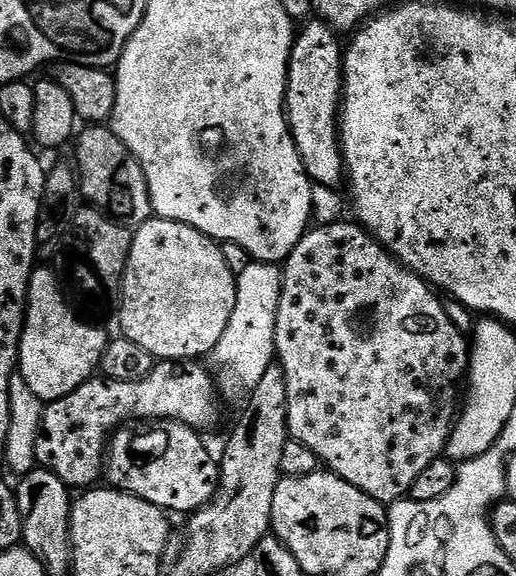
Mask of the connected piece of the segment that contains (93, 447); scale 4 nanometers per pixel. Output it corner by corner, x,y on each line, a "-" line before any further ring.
159,362
145,378
137,382
117,382
106,378
85,381
73,394
60,400
52,400
44,407
41,426
36,436
35,462
46,472
52,472
72,490
87,490
100,483
105,472
105,449
109,437
122,429
130,420
146,422
174,422
192,430
211,428
219,420
220,397
217,395
217,380
202,368
199,362

